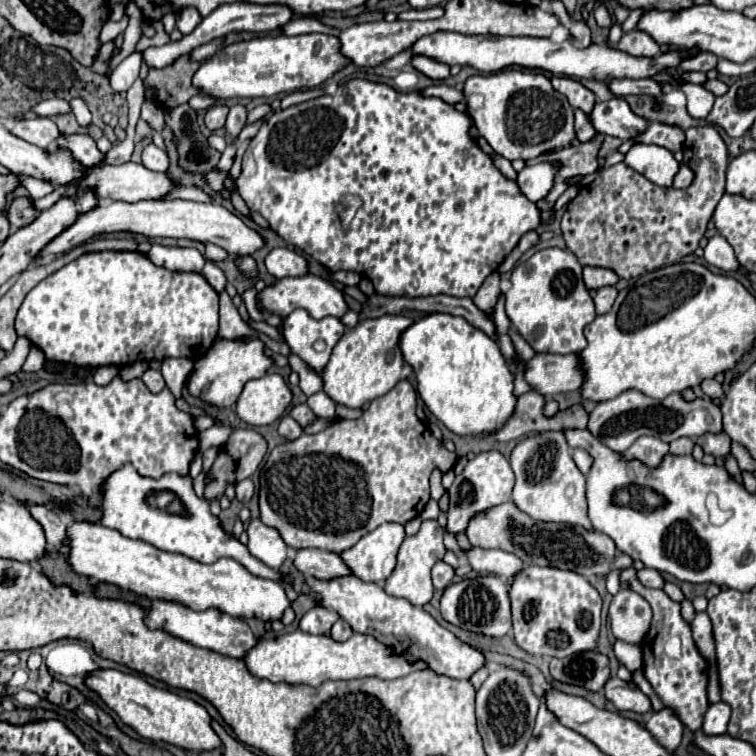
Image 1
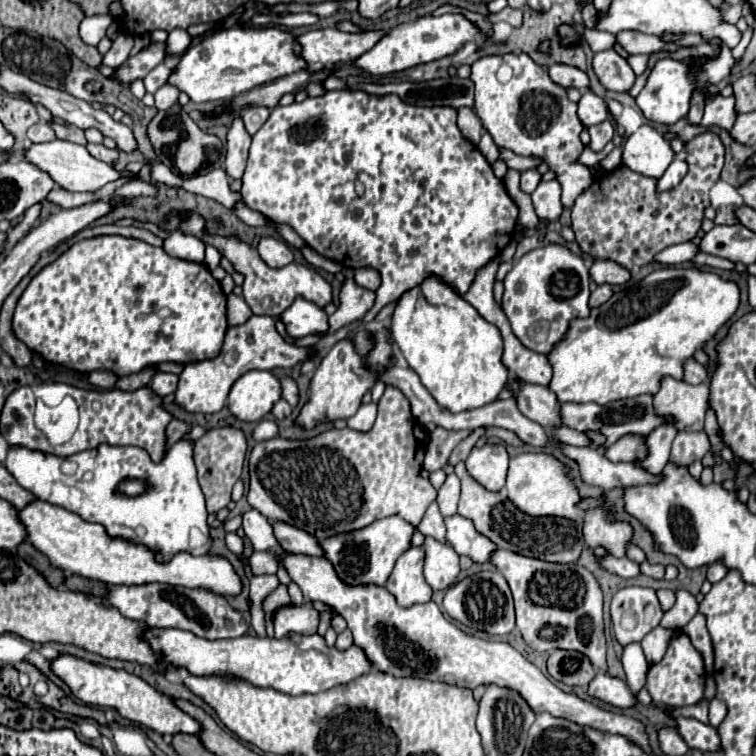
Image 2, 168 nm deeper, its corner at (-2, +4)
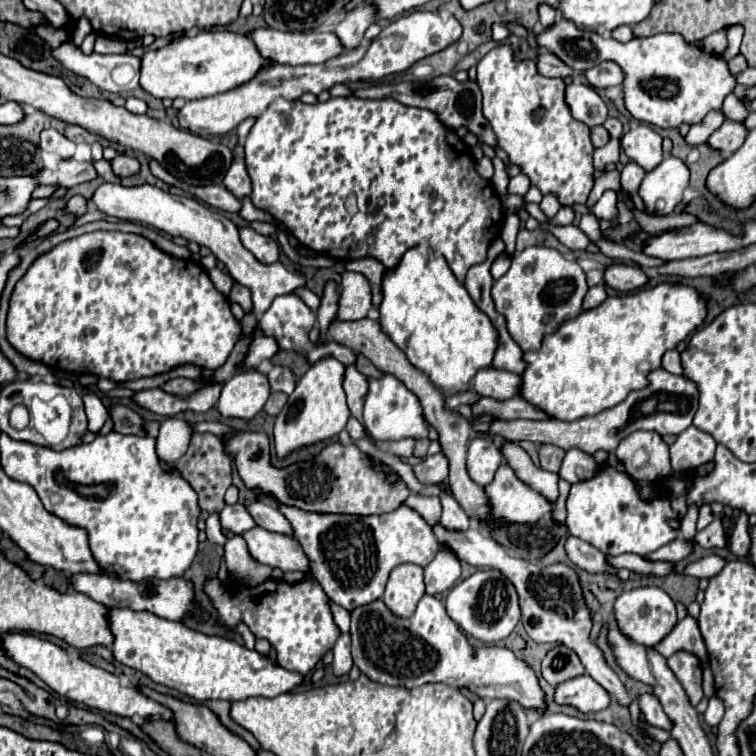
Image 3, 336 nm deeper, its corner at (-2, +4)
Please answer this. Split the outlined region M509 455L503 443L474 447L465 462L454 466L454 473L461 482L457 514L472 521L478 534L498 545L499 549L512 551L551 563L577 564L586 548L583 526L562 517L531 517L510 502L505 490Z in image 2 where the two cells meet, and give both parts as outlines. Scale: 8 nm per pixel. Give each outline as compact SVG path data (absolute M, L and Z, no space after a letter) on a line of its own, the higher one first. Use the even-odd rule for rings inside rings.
M503 443L474 447L465 460L467 473L488 491L503 491L506 487L509 455Z
M465 462L454 466L454 473L461 482L461 494L457 514L472 521L478 534L484 535L498 545L499 549L512 551L551 563L577 564L586 548L583 526L562 517L531 517L510 502L507 491L488 491L467 473Z

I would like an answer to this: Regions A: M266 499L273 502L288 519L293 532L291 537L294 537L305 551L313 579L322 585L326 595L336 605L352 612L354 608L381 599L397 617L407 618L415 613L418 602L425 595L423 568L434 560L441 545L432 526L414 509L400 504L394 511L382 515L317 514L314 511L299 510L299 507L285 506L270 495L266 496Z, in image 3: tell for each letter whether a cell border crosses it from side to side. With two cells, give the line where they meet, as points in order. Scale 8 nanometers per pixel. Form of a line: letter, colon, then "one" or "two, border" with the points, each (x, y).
A: two, border (422, 568), (414, 562), (398, 564), (389, 573), (381, 598)

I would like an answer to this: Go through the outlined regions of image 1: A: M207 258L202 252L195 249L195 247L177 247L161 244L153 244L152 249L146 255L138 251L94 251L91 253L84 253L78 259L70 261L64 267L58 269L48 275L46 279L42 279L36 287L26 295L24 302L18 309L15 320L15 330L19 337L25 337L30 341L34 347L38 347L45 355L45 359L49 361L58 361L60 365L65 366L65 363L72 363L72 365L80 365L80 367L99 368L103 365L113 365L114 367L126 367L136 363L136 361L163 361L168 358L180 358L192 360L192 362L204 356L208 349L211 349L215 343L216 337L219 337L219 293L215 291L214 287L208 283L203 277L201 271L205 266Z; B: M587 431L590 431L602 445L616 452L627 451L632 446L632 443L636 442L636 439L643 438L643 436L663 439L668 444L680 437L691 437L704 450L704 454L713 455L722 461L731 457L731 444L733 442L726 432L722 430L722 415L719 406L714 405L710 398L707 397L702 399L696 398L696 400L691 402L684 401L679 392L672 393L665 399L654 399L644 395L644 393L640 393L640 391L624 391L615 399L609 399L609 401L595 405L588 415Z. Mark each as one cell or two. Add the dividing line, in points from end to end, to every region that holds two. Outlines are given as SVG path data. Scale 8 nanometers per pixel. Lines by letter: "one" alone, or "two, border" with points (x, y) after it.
A: two, border (148, 254), (147, 256), (160, 266), (171, 270), (200, 273)
B: two, border (722, 430), (705, 431), (694, 439)

